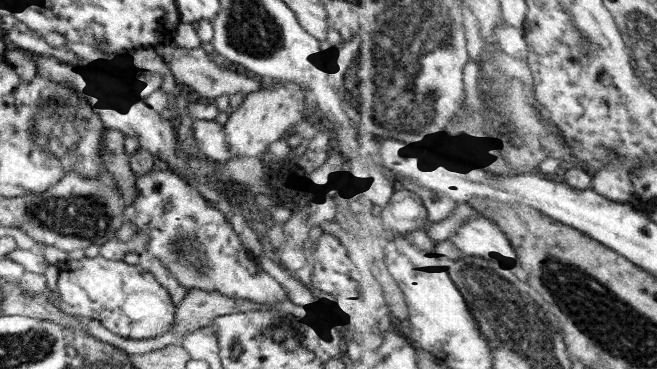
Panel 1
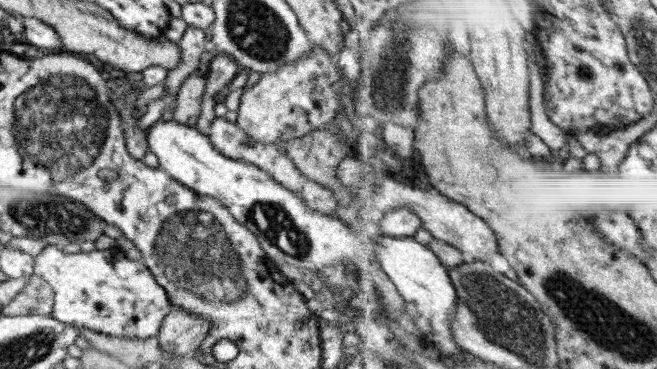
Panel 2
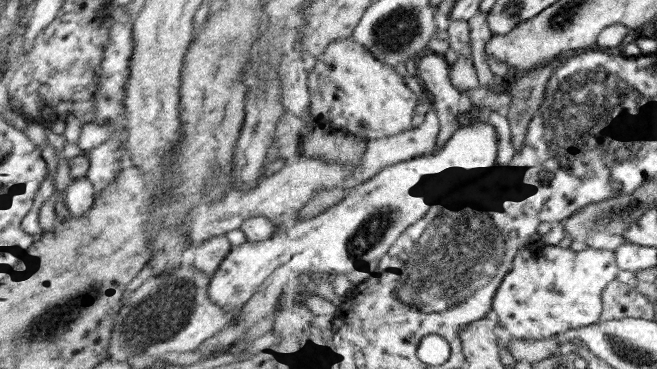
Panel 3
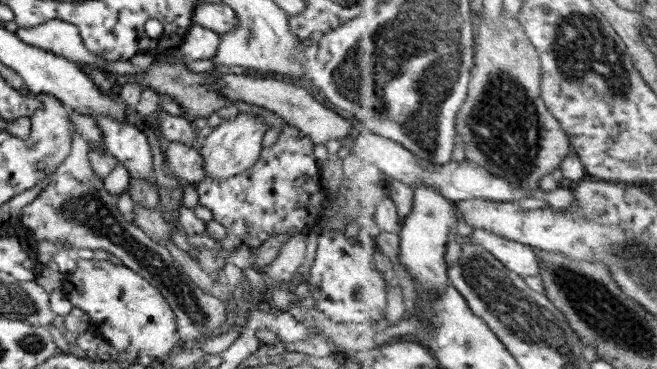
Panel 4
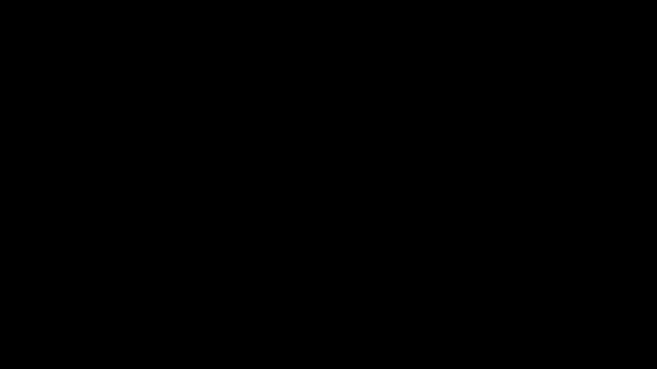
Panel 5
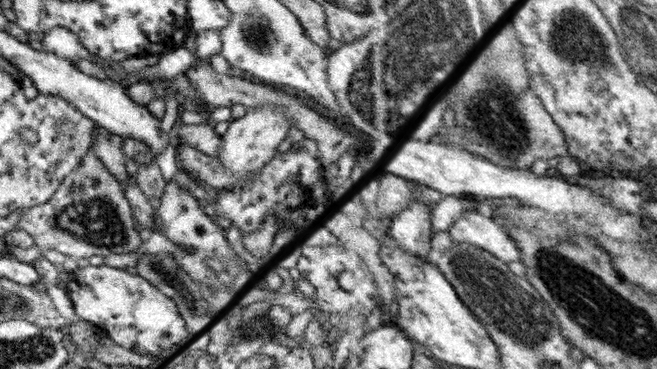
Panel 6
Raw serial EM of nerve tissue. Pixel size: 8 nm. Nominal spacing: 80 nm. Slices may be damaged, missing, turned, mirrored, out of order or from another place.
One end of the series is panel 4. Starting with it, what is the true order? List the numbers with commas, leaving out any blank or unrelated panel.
4, 6, 1, 2, 3

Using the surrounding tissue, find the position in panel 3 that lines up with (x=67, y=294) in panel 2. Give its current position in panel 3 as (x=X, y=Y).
(x=589, y=294)

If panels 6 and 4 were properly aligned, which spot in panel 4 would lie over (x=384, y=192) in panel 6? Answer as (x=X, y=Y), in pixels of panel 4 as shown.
(x=396, y=204)

